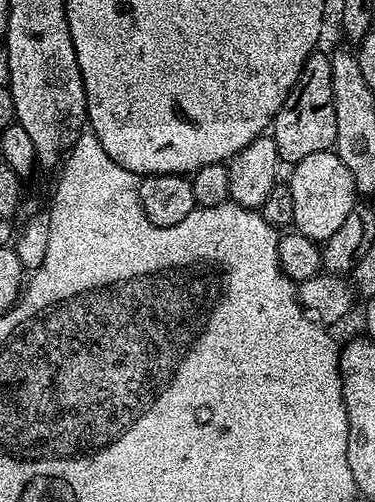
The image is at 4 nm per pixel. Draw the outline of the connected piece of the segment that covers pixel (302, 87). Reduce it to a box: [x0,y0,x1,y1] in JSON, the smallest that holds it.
[271,49,335,165]

